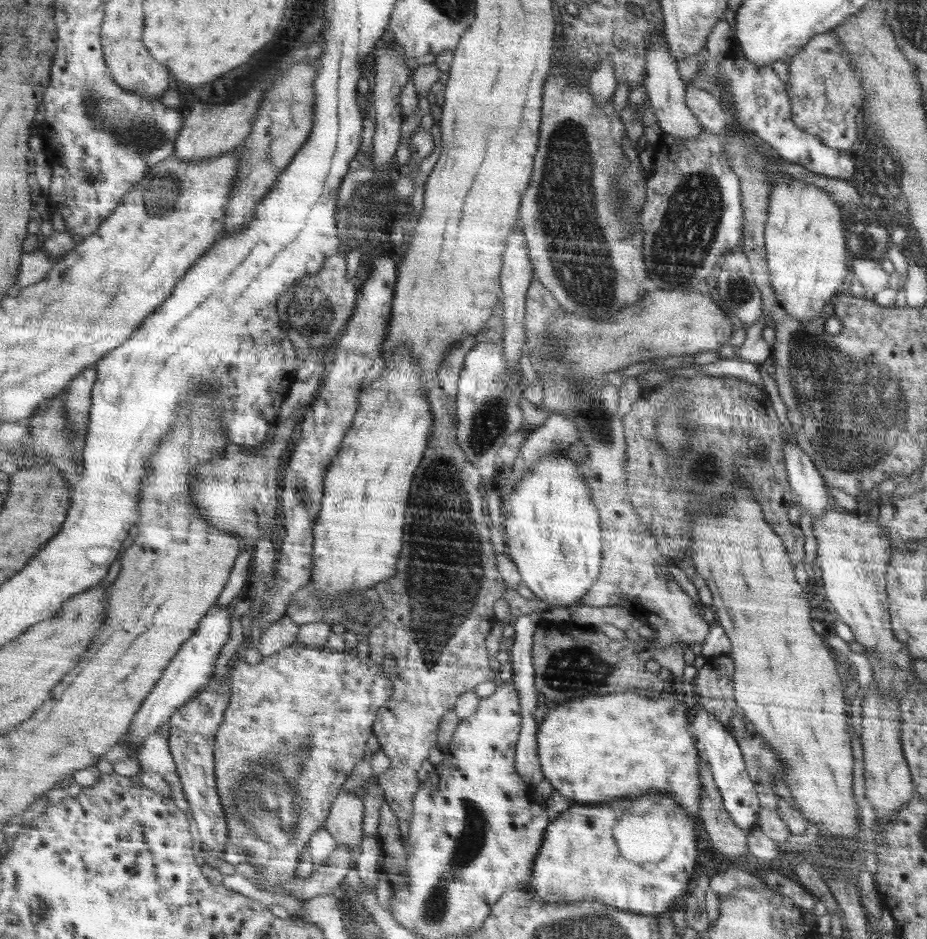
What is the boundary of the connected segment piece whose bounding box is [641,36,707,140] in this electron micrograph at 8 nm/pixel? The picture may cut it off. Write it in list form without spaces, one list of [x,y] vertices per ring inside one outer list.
[[[665,36],[657,42],[657,48],[647,52],[647,80],[641,86],[645,86],[645,90],[647,90],[649,106],[655,114],[655,120],[657,120],[663,136],[673,136],[675,140],[695,140],[707,132],[685,104],[685,84],[679,80],[679,72],[675,68],[675,58],[669,56]]]

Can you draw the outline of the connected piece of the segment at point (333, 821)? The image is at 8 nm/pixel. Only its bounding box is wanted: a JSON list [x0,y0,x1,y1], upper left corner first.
[325,790,365,848]

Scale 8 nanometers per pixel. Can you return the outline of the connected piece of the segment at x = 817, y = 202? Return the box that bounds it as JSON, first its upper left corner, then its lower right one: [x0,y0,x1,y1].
[765,178,847,320]

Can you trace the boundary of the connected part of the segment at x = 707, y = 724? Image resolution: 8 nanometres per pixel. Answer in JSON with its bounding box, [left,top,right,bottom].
[689,706,759,832]

